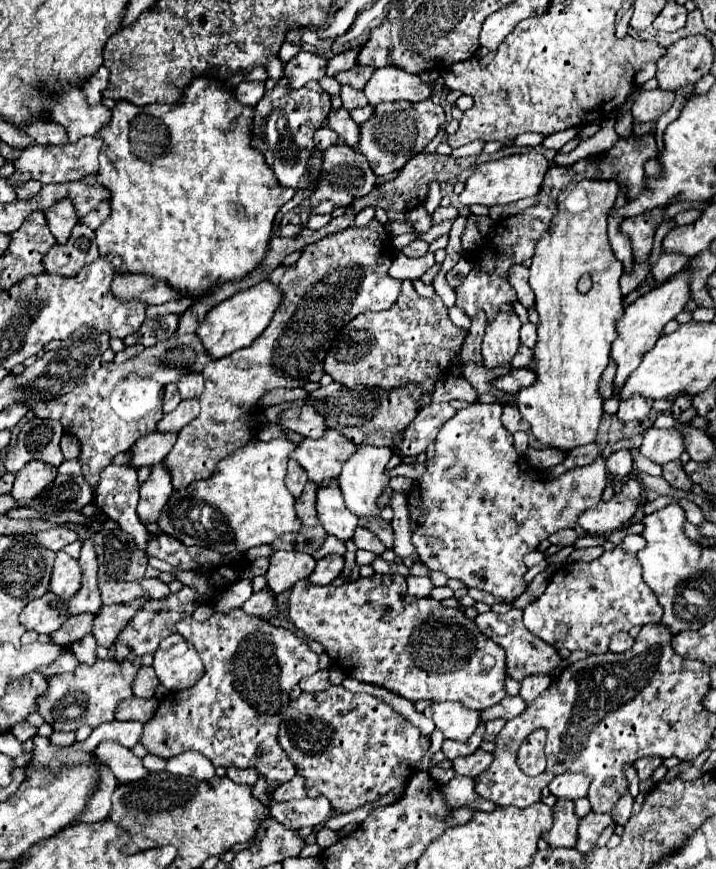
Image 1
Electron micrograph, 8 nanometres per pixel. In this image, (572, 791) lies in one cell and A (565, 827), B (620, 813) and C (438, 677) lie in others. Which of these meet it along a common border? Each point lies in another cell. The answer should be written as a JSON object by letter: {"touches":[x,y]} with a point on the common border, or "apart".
{"A":{"touches":[566,798]},"B":"apart","C":"apart"}

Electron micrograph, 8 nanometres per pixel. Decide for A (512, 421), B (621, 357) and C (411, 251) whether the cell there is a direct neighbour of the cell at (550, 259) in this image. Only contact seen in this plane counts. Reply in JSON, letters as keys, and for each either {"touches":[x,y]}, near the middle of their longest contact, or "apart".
{"A":{"touches":[522,417]},"B":{"touches":[616,332]},"C":"apart"}

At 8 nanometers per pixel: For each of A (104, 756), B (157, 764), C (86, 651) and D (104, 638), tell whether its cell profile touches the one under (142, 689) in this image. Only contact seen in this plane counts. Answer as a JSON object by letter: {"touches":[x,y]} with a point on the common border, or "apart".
{"A":"apart","B":"apart","C":"apart","D":"apart"}

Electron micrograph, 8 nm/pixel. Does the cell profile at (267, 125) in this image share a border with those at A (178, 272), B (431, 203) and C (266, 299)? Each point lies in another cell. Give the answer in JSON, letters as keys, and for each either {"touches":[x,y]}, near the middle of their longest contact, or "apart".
{"A":{"touches":[264,155]},"B":"apart","C":"apart"}

